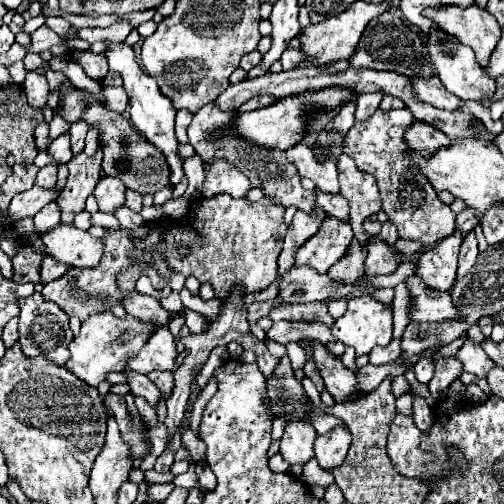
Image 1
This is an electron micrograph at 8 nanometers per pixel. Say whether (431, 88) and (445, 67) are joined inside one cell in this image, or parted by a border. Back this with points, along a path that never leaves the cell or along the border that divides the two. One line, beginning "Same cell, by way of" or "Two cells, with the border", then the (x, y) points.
Two cells, with the border (435, 74), (438, 75), (449, 92), (452, 92), (457, 98), (462, 100)

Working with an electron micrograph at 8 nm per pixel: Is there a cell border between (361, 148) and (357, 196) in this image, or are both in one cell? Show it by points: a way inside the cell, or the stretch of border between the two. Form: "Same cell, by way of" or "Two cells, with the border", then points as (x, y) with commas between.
Two cells, with the border (339, 151), (352, 157), (361, 172), (365, 171), (372, 174), (373, 178), (376, 178), (382, 200), (381, 209)

